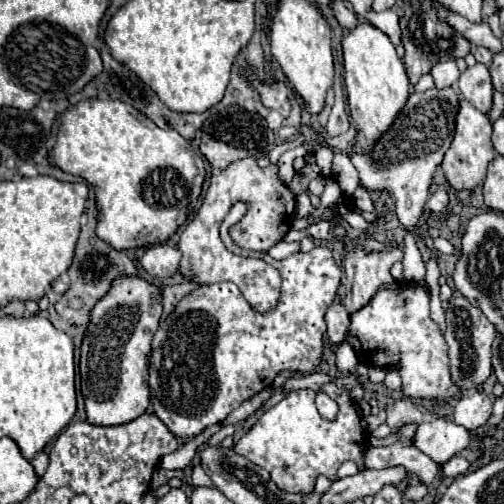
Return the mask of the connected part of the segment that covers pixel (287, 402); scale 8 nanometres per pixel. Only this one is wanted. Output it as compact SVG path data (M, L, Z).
M326 383L320 387L328 397L332 397L340 411L336 421L326 421L320 417L314 399L318 391L298 389L290 391L290 395L268 409L256 425L234 445L234 451L248 461L260 465L268 473L272 473L272 481L290 493L312 493L318 475L326 475L328 479L336 479L336 471L344 461L356 461L362 465L366 451L366 431L360 427L360 411L354 407L350 395L338 389L334 383Z

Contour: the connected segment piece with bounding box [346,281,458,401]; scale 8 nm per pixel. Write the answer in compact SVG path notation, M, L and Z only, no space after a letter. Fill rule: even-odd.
M400 281L396 291L382 289L378 295L362 309L356 311L350 319L350 331L346 341L356 349L356 353L372 353L360 355L362 363L372 367L398 367L402 375L402 393L412 399L450 399L458 393L448 373L448 353L434 355L438 349L446 349L446 341L438 329L438 325L430 319L430 293L416 283ZM402 351L406 355L396 355Z

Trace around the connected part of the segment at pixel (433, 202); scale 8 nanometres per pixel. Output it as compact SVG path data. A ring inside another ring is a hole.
M436 181L438 189L428 197L428 207L434 211L434 213L444 213L446 207L448 207L448 191L446 191L446 185L444 181Z

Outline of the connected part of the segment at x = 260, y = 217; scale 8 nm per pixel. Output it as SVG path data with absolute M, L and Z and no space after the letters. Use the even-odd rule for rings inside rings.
M240 159L230 163L224 171L218 171L210 177L210 187L204 197L202 207L196 211L194 219L186 225L186 229L180 235L180 251L182 251L182 261L180 261L180 273L184 277L196 279L200 285L208 283L218 283L218 281L232 281L238 285L246 301L256 309L256 311L270 311L274 303L278 303L280 295L280 275L278 271L268 265L266 261L260 259L248 259L248 257L238 257L230 253L222 239L220 239L220 225L226 217L226 213L232 207L232 201L242 201L248 205L248 213L244 215L242 221L230 229L232 239L252 251L268 252L272 245L276 245L292 227L294 219L294 195L290 189L276 177L278 167L268 165L266 169L260 169L254 159Z

